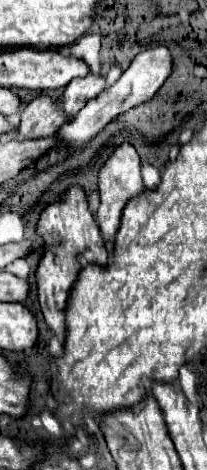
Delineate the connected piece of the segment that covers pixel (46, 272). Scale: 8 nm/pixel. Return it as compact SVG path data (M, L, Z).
M80 186L70 188L70 192L56 204L50 204L44 208L40 220L38 220L38 234L44 238L44 256L40 260L38 272L36 272L36 282L38 282L38 298L40 298L40 308L44 314L44 320L50 330L56 332L60 344L64 344L66 338L66 306L68 306L68 296L70 290L74 288L80 270L86 264L108 264L108 250L102 240L102 234L98 230L98 224L94 222L86 194L82 192Z

